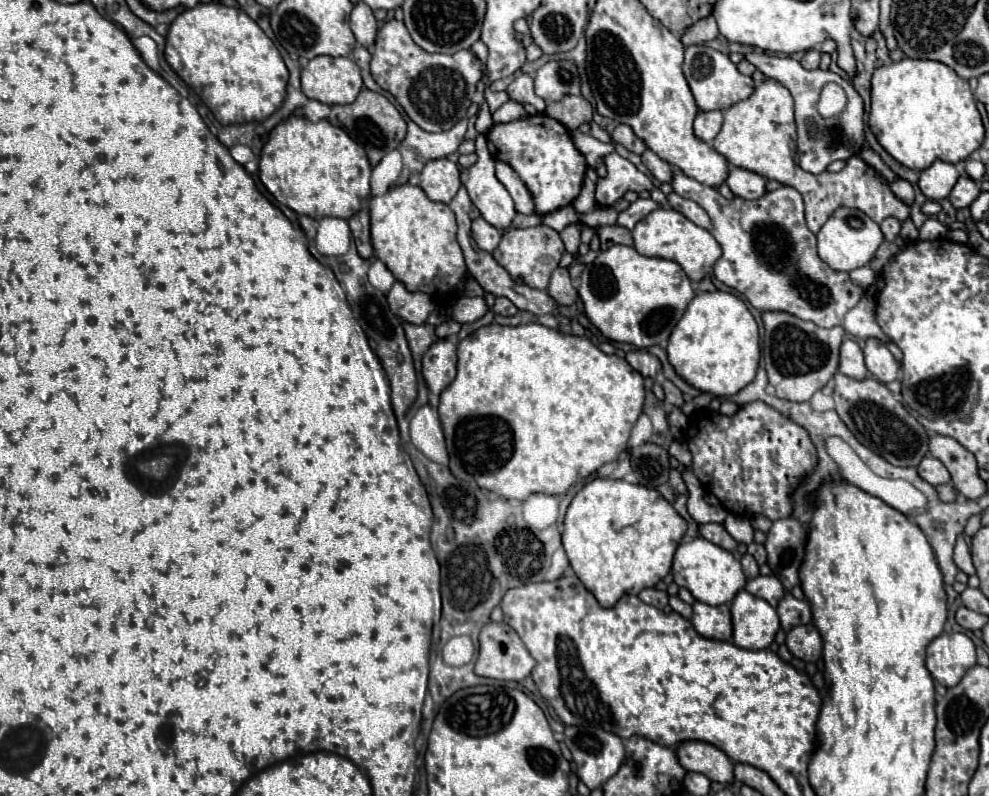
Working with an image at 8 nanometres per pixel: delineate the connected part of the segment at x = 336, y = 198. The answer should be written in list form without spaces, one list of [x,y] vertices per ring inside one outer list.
[[[296,115],[280,123],[270,133],[270,139],[260,155],[260,179],[266,185],[266,189],[280,203],[312,219],[322,219],[322,217],[350,219],[352,215],[356,215],[370,197],[370,169],[372,167],[364,147],[358,145],[354,139],[350,139],[340,127],[334,127],[326,119],[312,123],[306,117],[296,117]]]

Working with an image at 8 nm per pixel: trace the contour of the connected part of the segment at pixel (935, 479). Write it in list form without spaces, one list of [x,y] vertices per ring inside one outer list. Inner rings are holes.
[[[932,455],[924,457],[922,463],[918,465],[918,473],[922,475],[922,479],[926,479],[930,485],[942,485],[942,483],[950,483],[950,473],[948,469]]]

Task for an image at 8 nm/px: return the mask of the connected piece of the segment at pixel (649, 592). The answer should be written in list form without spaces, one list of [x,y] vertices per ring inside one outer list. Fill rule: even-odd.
[[[642,589],[640,593],[638,593],[638,597],[644,601],[644,603],[648,603],[648,605],[652,605],[652,607],[658,607],[658,609],[666,609],[668,607],[668,593],[666,591],[658,591],[658,589]]]

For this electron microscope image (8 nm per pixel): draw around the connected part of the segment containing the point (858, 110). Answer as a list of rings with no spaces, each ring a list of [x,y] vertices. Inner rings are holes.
[[[750,51],[744,53],[746,61],[750,61],[756,69],[760,69],[766,77],[772,77],[776,81],[780,81],[794,97],[794,111],[796,111],[796,129],[798,129],[798,155],[800,155],[800,167],[808,173],[822,173],[826,171],[826,167],[836,161],[836,159],[850,159],[854,155],[858,155],[868,143],[864,137],[864,107],[862,107],[862,97],[856,93],[854,85],[832,73],[832,71],[822,71],[822,69],[814,69],[814,71],[806,71],[798,61],[790,59],[790,57],[774,57],[774,55],[766,55],[762,51]],[[834,81],[838,83],[848,97],[848,105],[844,109],[844,113],[836,119],[836,121],[826,121],[822,119],[822,115],[816,111],[816,103],[820,97],[822,87]]]

